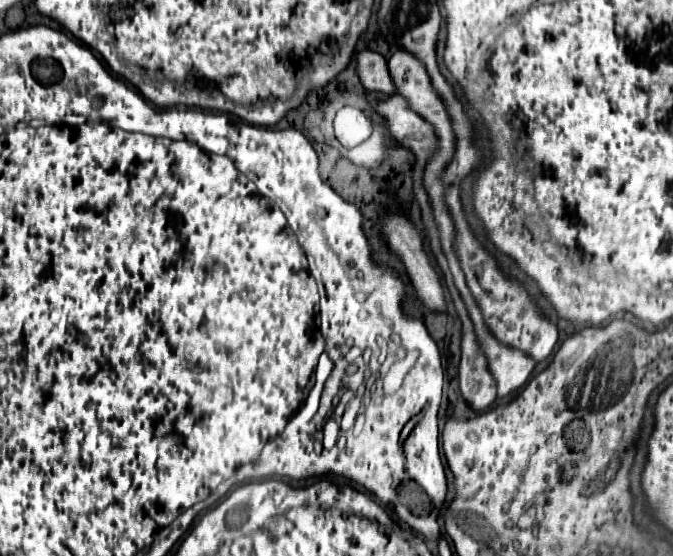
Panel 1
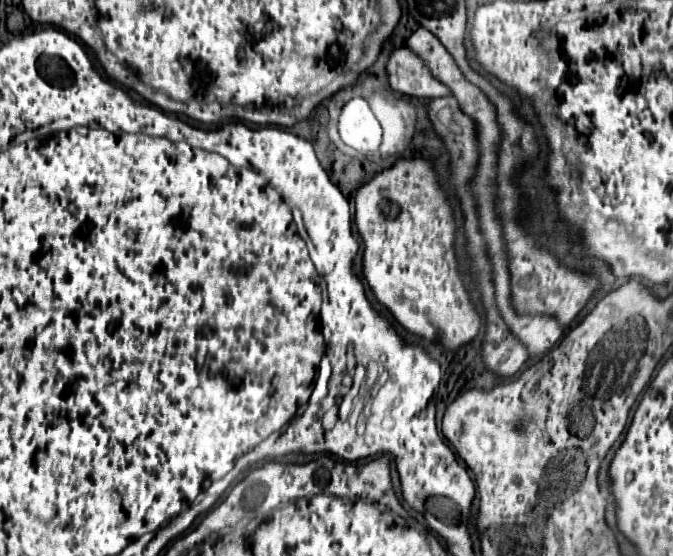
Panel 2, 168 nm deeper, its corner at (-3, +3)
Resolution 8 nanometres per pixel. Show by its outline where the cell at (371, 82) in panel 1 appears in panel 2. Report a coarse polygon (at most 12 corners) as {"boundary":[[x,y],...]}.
{"boundary":[[406,46],[388,62],[390,86],[422,98],[450,96]]}

